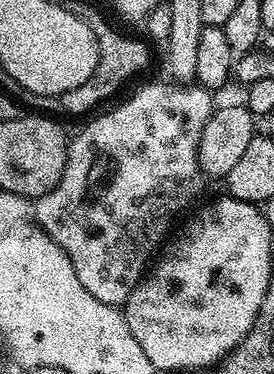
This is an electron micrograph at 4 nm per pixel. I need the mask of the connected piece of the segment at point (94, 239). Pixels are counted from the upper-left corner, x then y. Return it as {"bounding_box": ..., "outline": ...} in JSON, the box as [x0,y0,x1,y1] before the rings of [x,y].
{"bounding_box":[32,81,216,307],"outline":[[[173,81],[165,82],[146,83],[135,95],[128,96],[119,107],[98,113],[103,113],[103,115],[95,114],[89,120],[91,123],[75,139],[73,136],[69,140],[66,149],[66,164],[60,181],[51,191],[41,195],[32,207],[35,221],[48,233],[48,237],[52,237],[52,241],[56,241],[56,245],[60,245],[60,249],[64,249],[64,253],[68,253],[68,257],[72,261],[72,269],[76,269],[76,277],[80,277],[80,285],[84,285],[84,289],[88,289],[88,293],[92,293],[92,297],[96,297],[96,301],[104,301],[113,307],[125,304],[127,297],[134,292],[136,285],[151,266],[152,260],[159,254],[160,248],[167,242],[168,236],[175,230],[174,222],[178,218],[181,220],[199,202],[197,199],[202,195],[202,186],[208,183],[207,176],[203,174],[202,166],[199,163],[198,147],[201,145],[205,123],[209,121],[210,115],[216,108],[216,102],[210,96],[213,94],[205,87],[183,85]]]}

